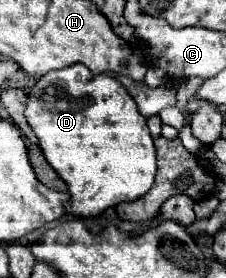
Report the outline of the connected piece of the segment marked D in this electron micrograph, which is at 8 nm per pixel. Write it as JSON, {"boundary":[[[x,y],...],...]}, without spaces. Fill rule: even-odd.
{"boundary":[[[70,65],[58,71],[50,71],[44,77],[40,77],[30,89],[24,115],[28,125],[38,137],[38,145],[44,157],[68,185],[72,215],[78,217],[100,215],[108,207],[142,197],[154,183],[158,165],[146,117],[138,113],[134,99],[126,93],[126,89],[122,89],[122,85],[114,77],[106,73],[94,75],[84,65]]]}

